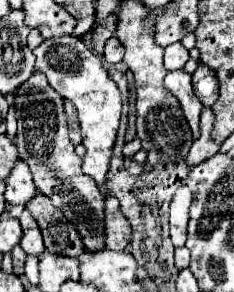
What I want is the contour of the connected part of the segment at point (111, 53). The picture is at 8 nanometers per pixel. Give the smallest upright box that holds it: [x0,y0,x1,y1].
[103,37,123,65]

